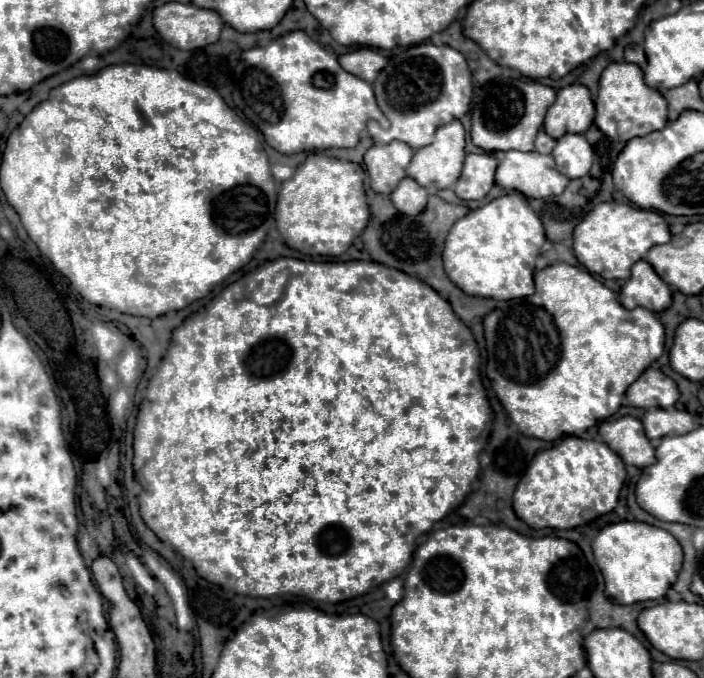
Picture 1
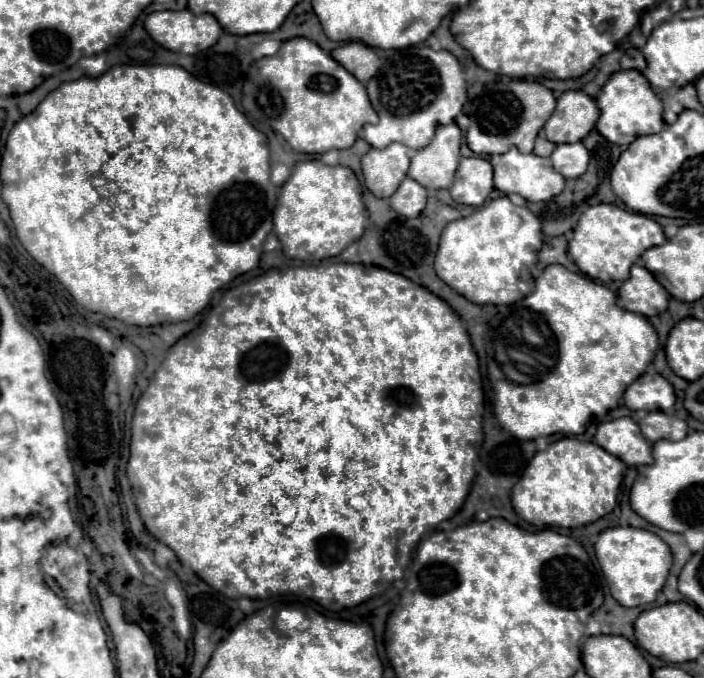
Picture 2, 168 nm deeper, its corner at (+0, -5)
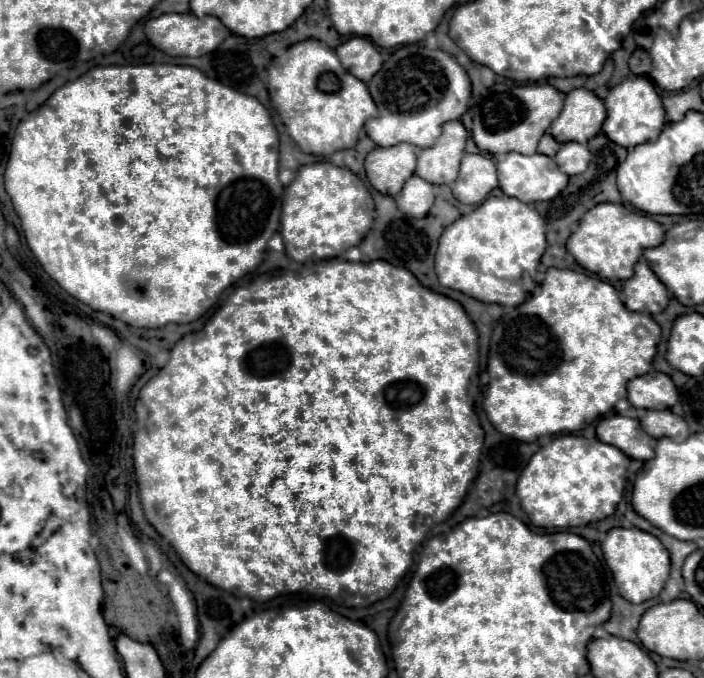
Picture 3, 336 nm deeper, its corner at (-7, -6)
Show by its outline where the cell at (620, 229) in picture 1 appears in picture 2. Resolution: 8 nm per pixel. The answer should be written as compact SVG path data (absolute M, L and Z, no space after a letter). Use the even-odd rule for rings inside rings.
M594 205L588 207L574 233L572 241L568 243L568 255L574 259L578 269L592 279L600 279L604 283L608 281L626 281L630 267L636 263L636 259L642 255L642 251L666 243L662 227L648 215L626 211L616 205Z

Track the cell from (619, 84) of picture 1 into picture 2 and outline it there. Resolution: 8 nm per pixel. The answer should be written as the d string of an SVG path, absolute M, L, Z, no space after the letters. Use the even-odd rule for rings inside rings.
M628 69L628 71L616 71L610 75L606 85L602 87L600 95L596 97L596 103L600 107L600 119L596 123L596 129L604 139L616 145L630 145L640 135L660 133L664 129L662 119L662 101L652 91L650 83L640 71Z

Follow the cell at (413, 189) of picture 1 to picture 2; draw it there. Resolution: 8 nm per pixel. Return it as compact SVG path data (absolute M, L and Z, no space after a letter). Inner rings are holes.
M406 177L400 183L398 191L390 197L390 207L408 219L418 217L420 211L426 207L426 189L414 179Z

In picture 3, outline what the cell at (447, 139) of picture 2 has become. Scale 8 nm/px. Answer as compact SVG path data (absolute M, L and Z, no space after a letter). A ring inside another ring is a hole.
M459 120L445 122L443 134L431 148L423 148L417 156L415 174L431 184L451 184L457 180L459 164L465 152L467 130Z

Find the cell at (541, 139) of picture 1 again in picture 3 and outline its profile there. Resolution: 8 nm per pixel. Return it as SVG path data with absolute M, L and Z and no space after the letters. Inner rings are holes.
M543 134L543 138L539 140L539 146L537 146L537 152L545 154L545 156L555 156L557 150L559 150L559 144L553 140L553 136Z

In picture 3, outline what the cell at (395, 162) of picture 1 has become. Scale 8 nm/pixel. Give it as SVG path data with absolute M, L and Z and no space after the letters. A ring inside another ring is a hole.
M401 142L389 148L375 148L365 158L365 172L375 190L397 196L405 180L413 176L417 146Z

